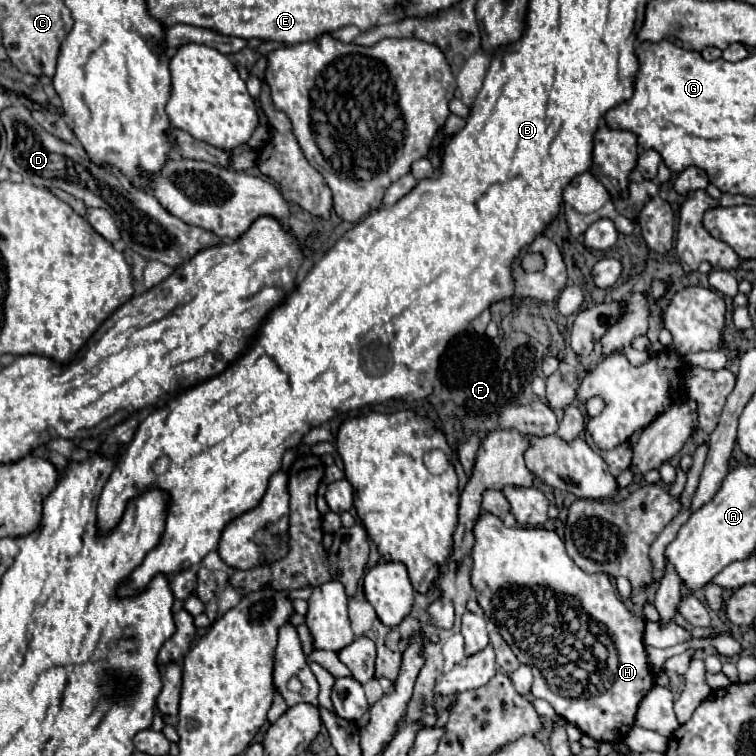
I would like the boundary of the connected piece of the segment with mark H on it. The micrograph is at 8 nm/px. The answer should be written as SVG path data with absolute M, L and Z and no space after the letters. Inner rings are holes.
M482 514L474 526L474 536L472 586L476 600L516 658L532 668L532 696L544 698L556 714L596 742L622 742L634 726L640 700L656 684L656 672L648 662L644 646L644 618L634 616L626 608L606 574L586 574L578 568L554 530L506 528L500 518ZM584 638L598 638L592 652L582 644Z

